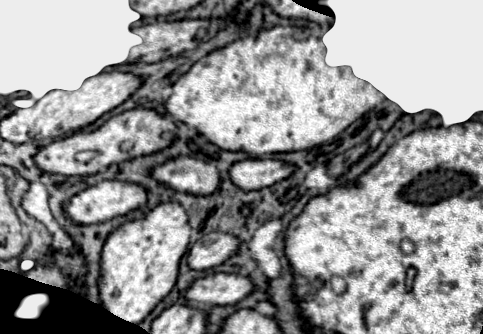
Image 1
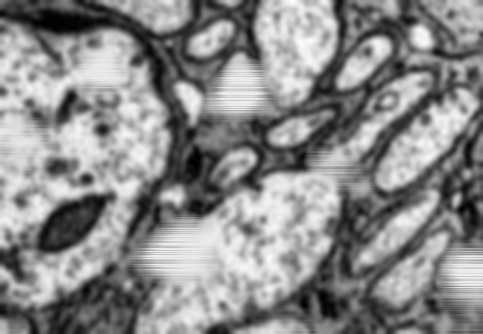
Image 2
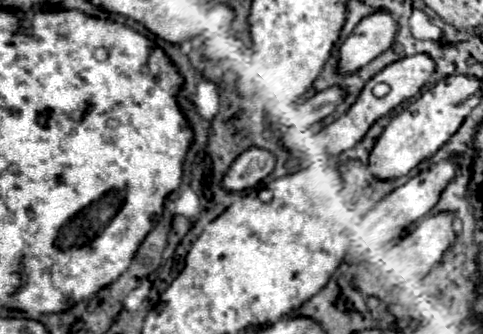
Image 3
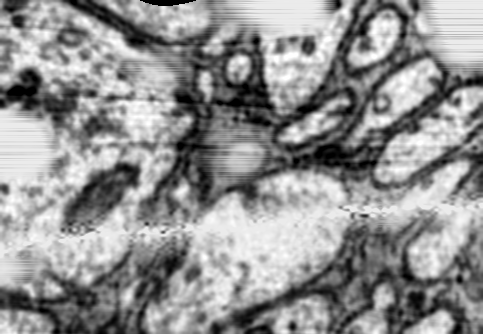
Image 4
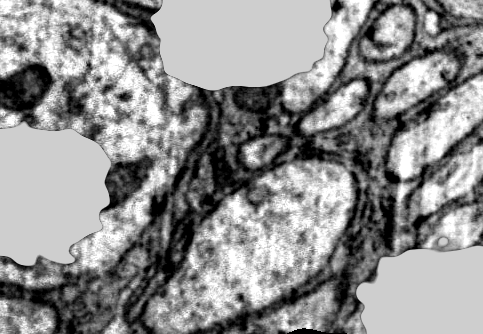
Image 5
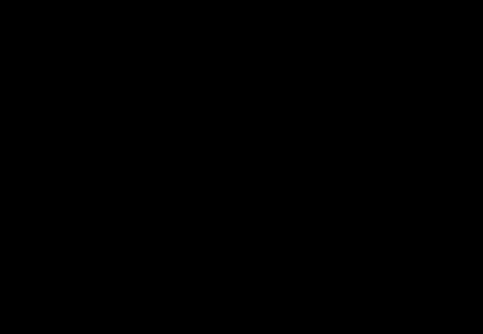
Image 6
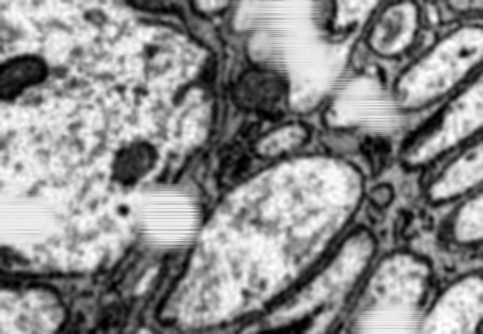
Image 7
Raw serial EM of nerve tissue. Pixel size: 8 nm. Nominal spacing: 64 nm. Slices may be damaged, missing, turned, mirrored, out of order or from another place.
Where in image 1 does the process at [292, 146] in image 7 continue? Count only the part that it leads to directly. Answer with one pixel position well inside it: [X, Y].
[249, 175]

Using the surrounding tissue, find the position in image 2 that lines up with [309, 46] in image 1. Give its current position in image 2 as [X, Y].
[238, 303]

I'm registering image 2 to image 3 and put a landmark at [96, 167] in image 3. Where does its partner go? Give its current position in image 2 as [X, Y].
[89, 158]

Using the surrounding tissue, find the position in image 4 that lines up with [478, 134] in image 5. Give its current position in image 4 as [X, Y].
[473, 141]

